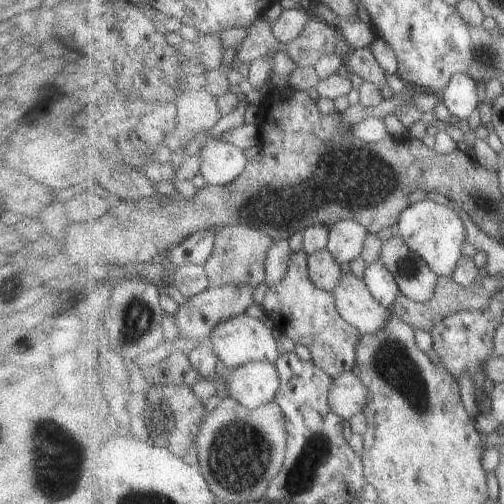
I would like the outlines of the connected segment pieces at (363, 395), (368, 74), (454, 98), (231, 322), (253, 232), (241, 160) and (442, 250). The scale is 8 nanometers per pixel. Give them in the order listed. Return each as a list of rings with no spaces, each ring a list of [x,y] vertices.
[[[347,372],[334,379],[334,389],[331,390],[330,404],[335,414],[345,420],[357,413],[365,412],[372,402],[367,384],[355,372]]]
[[[367,47],[357,48],[352,55],[343,59],[342,70],[347,73],[356,74],[363,81],[370,81],[382,88],[387,85],[387,78],[375,56]]]
[[[458,73],[451,78],[441,94],[454,121],[467,119],[478,110],[477,92],[477,82],[469,74]]]
[[[239,314],[220,322],[219,326],[211,332],[210,344],[215,354],[230,370],[251,362],[275,363],[283,353],[278,336],[273,328],[269,328],[263,319],[251,318],[247,314]]]
[[[229,225],[215,229],[215,249],[203,264],[203,268],[209,276],[209,286],[215,288],[235,284],[235,286],[256,288],[265,281],[266,261],[273,244],[273,238],[261,232],[259,228]]]
[[[215,138],[203,150],[200,174],[207,185],[226,186],[246,171],[249,158],[248,151]]]
[[[424,198],[407,208],[399,218],[396,234],[403,236],[407,246],[417,252],[439,277],[452,276],[463,258],[463,243],[467,241],[467,230],[457,210]]]

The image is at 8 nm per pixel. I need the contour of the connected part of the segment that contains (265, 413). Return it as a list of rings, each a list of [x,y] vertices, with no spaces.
[[[228,394],[224,396],[202,422],[202,429],[195,444],[199,466],[207,482],[211,482],[211,490],[215,490],[219,502],[250,503],[265,497],[271,481],[280,473],[284,465],[289,436],[286,414],[277,402],[272,401],[259,406],[258,409],[250,410],[237,402],[233,396]]]

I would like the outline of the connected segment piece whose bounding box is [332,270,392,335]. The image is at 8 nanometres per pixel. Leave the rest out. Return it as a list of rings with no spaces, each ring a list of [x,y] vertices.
[[[345,271],[342,281],[332,294],[342,318],[359,333],[377,334],[391,320],[392,313],[371,294],[362,278]]]

